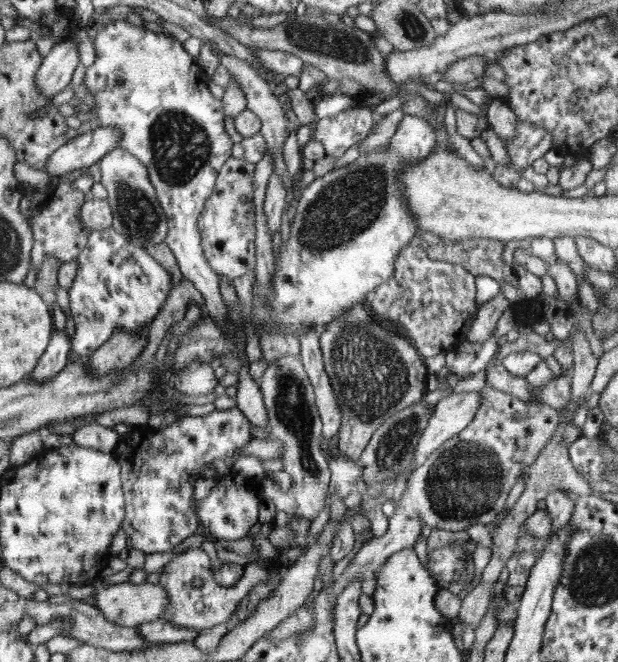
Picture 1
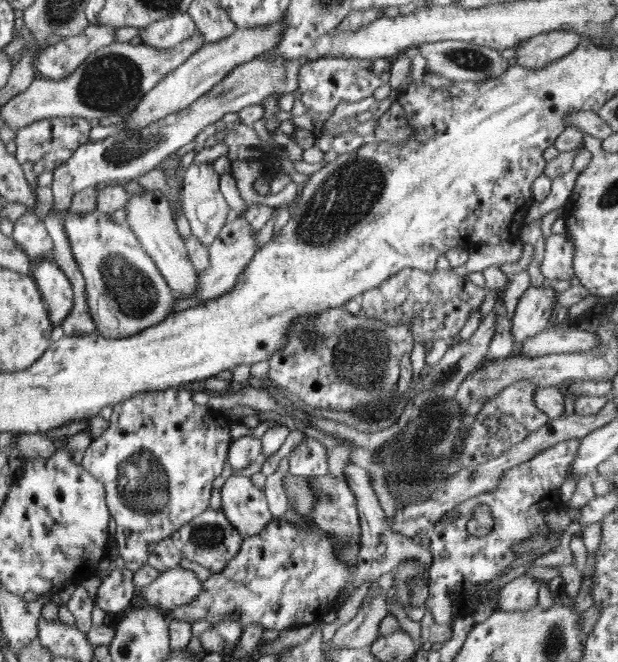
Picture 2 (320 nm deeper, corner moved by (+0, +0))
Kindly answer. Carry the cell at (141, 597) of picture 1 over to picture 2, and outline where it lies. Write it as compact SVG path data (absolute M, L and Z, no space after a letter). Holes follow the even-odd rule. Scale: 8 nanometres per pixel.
M177 567L160 574L138 593L146 604L168 612L194 600L202 591L202 582L194 572Z

